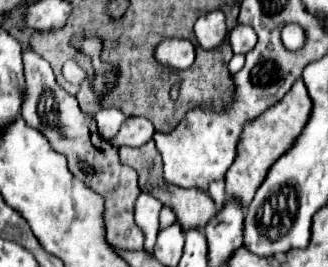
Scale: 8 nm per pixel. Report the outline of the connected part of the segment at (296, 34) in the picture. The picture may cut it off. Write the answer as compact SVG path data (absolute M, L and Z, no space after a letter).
M288 24L281 31L281 40L289 51L297 51L305 45L304 30L297 24Z

